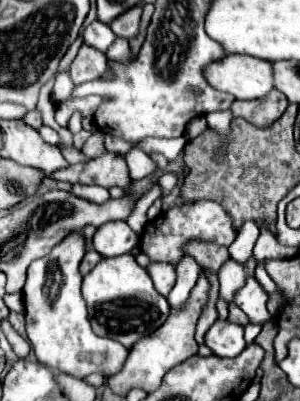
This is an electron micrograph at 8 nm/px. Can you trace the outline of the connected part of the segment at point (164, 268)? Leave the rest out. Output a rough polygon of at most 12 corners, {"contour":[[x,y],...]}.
{"contour":[[150,262],[146,270],[162,296],[176,280],[174,266]]}

